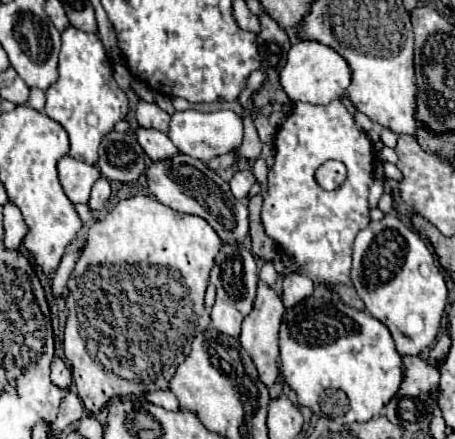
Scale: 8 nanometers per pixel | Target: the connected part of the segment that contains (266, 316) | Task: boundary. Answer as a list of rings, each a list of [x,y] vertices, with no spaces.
[[[259,282],[257,284],[257,296],[253,302],[253,310],[243,320],[243,330],[241,330],[239,342],[249,352],[249,356],[253,358],[257,372],[259,372],[259,378],[265,386],[271,386],[279,374],[279,362],[277,362],[279,360],[279,324],[281,324],[283,314],[285,314],[285,306],[283,306],[283,300],[277,294],[277,290],[267,286],[265,282]]]

